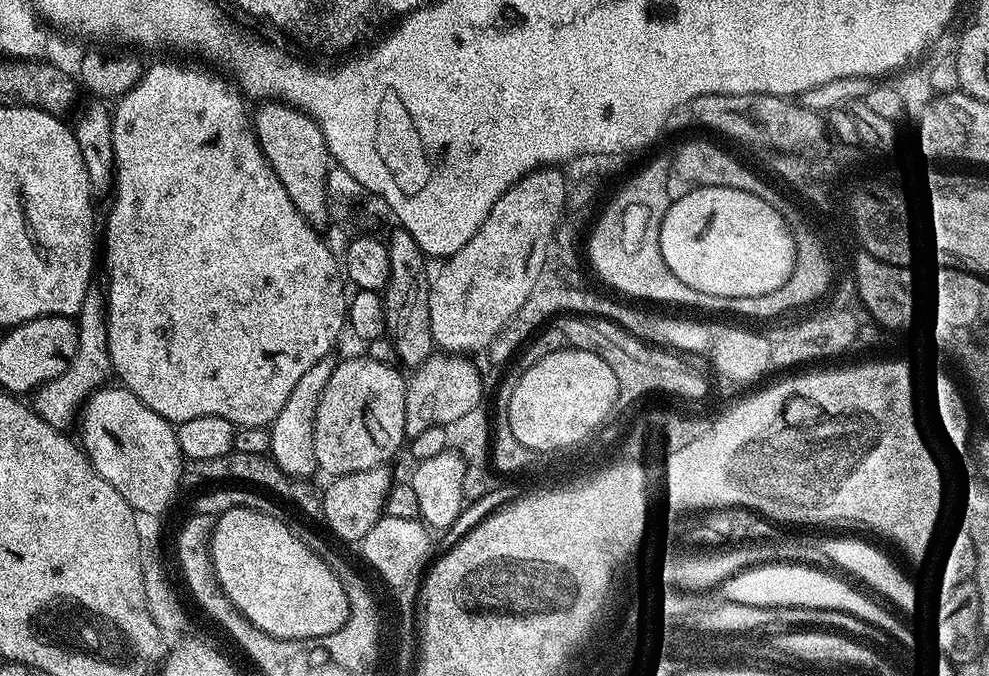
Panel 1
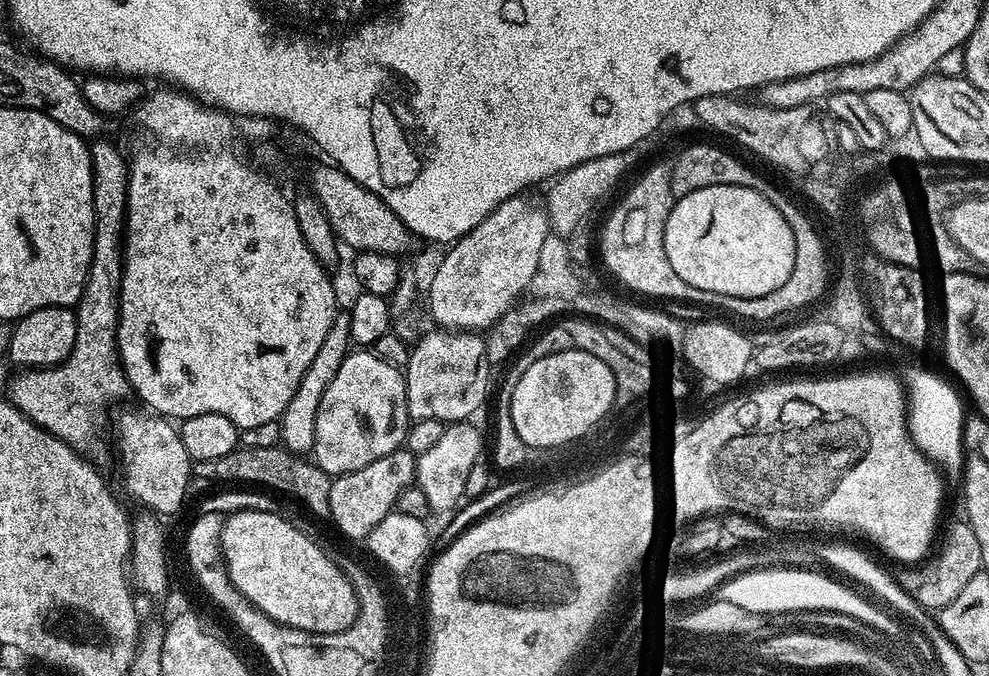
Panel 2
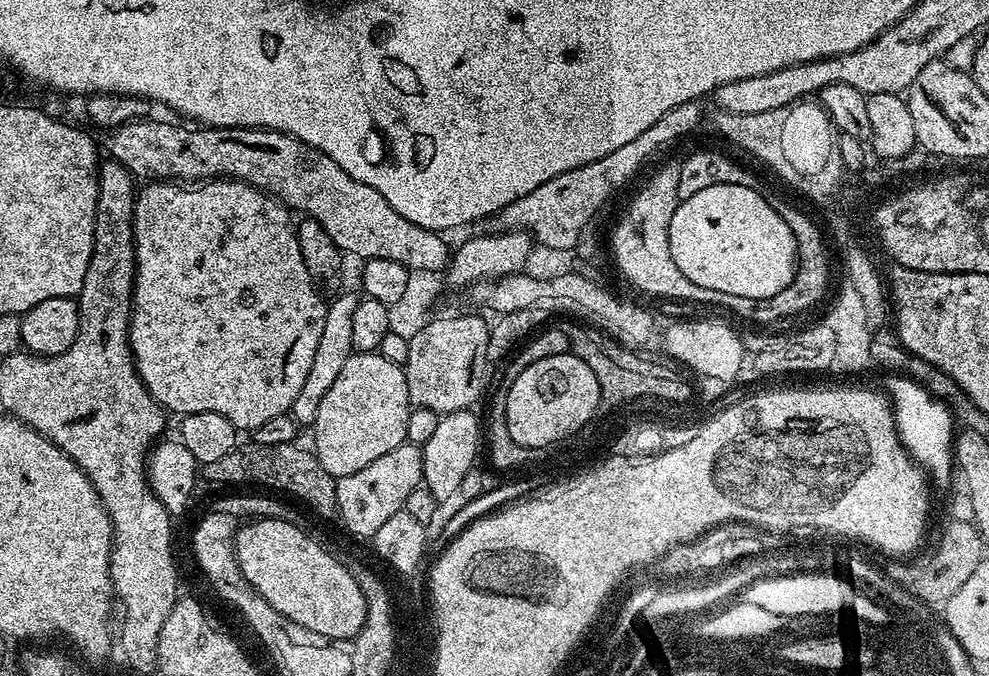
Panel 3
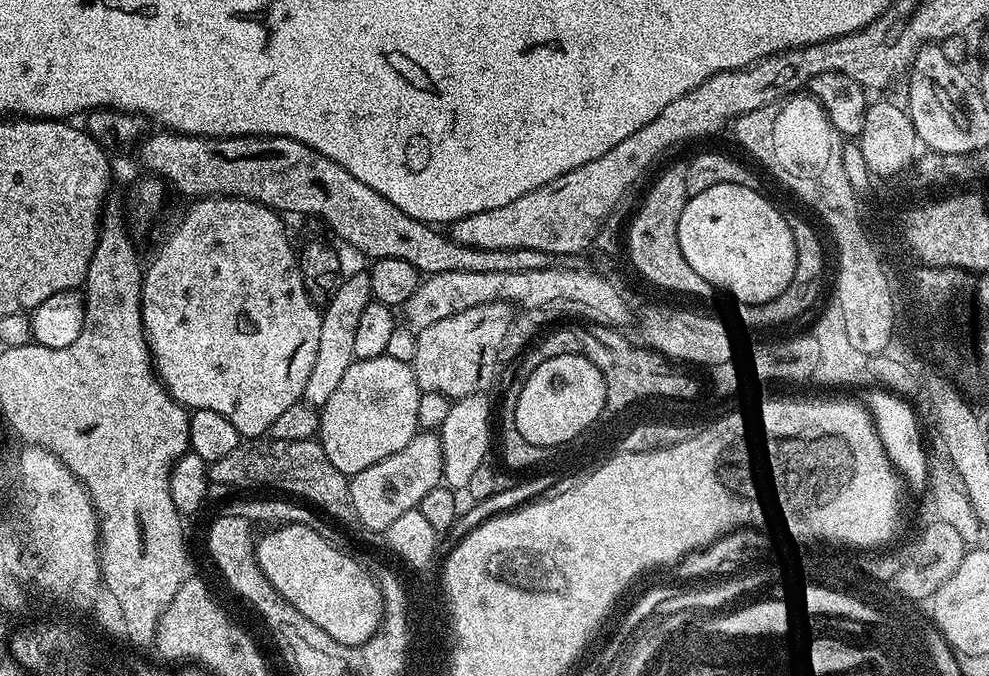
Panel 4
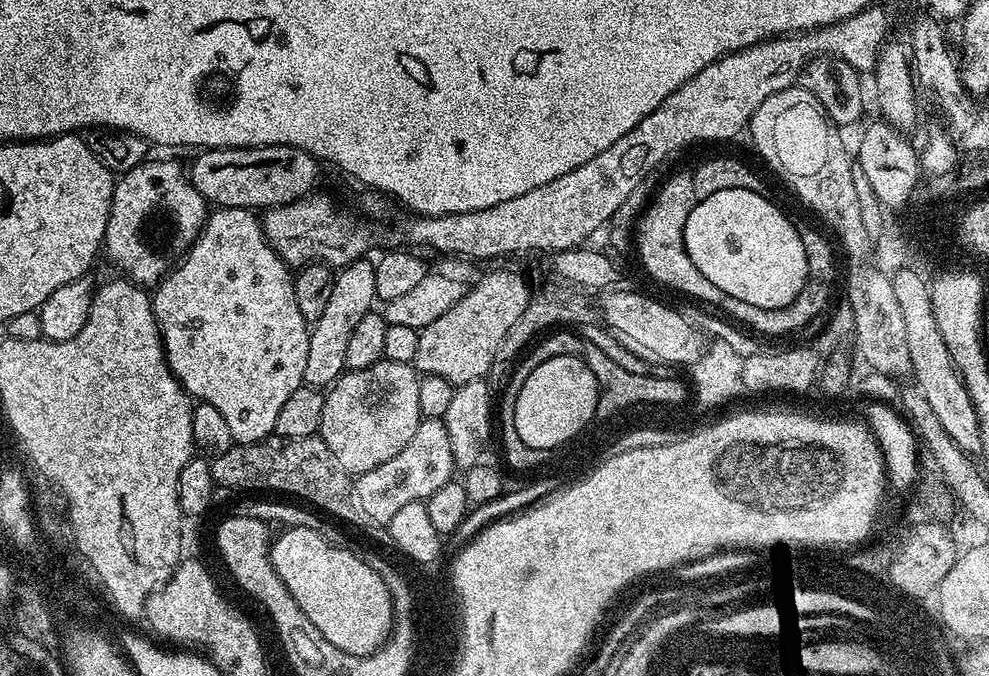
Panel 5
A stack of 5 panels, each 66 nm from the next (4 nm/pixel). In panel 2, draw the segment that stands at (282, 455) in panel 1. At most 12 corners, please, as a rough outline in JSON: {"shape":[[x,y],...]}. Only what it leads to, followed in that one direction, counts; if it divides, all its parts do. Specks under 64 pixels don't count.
{"shape":[[337,315],[278,421],[288,451],[311,453],[318,402],[351,344]]}

